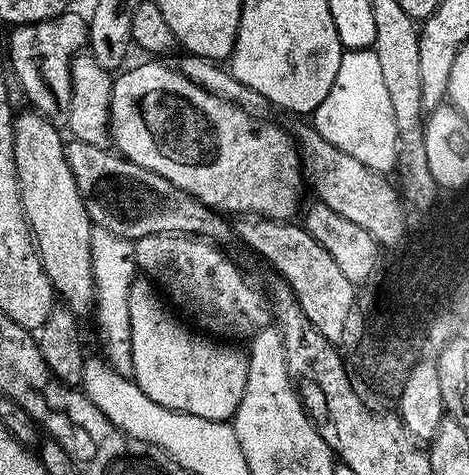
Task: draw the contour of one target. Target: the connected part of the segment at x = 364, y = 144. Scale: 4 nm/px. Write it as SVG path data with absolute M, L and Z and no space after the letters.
M371 49L343 51L336 82L332 82L328 98L324 98L312 114L312 126L325 140L332 142L336 150L352 154L356 162L364 162L364 166L383 174L395 171L398 162L396 118L392 118L392 105L380 61Z

